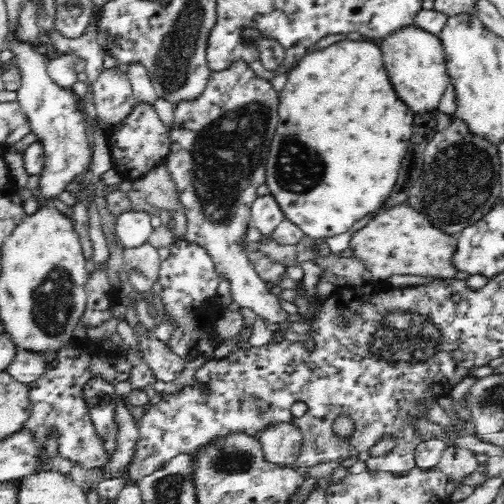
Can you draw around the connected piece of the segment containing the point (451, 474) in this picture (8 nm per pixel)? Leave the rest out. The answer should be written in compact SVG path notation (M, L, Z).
M447 446L441 454L437 468L440 469L450 480L460 484L463 478L472 474L476 467L476 454L460 447Z

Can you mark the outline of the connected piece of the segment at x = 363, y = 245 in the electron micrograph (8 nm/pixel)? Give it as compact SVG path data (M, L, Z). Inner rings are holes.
M398 204L390 210L374 216L367 225L352 234L349 248L372 272L373 280L386 282L390 276L425 276L452 279L456 269L452 259L457 246L454 235L445 234L432 225L420 212L412 206Z

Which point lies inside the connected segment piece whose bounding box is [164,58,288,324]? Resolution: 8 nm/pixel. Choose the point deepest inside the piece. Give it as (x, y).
(220, 141)

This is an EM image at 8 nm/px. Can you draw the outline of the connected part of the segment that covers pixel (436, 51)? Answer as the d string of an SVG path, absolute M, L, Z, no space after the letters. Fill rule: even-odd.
M412 25L395 30L389 37L379 40L378 45L384 56L388 76L400 100L406 102L406 106L416 114L436 110L446 86L451 82L440 39L435 34Z

